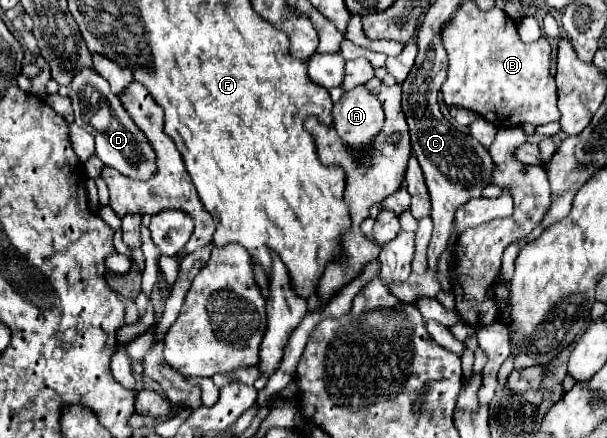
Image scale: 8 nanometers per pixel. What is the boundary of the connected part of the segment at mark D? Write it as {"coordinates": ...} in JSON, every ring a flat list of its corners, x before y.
{"coordinates":[[82,68,74,76,70,84,70,98,76,118,74,122,94,136,96,154,106,166,116,168,120,174,132,180,148,180,152,178,152,174,156,174,156,152,152,150,148,138,142,130,136,128,120,100,110,92,108,82,96,70]]}

